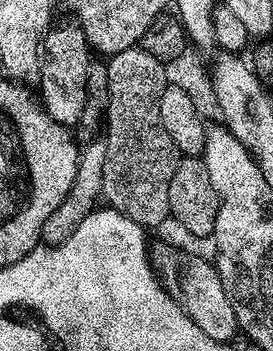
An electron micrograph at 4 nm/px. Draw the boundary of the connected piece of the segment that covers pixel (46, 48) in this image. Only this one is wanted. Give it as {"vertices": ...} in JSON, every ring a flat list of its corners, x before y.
{"vertices":[[79,26,55,28,53,27,42,41,38,100,51,120,65,126,76,126,80,123,88,101,86,78,90,63,90,57,88,57,90,47]]}

